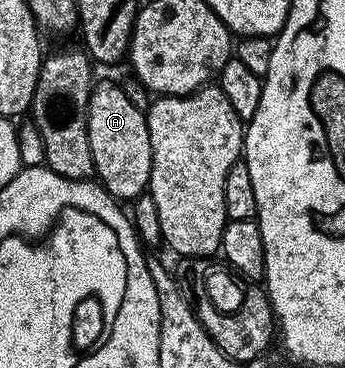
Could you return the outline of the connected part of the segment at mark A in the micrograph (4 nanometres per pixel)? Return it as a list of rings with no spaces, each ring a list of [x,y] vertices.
[[[97,83],[91,89],[86,105],[86,135],[97,177],[111,196],[116,200],[133,200],[147,193],[152,152],[146,116],[143,107],[138,107],[116,83]]]

